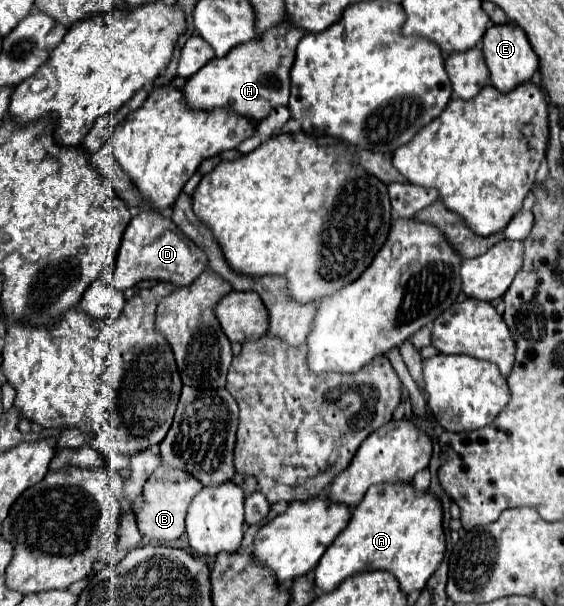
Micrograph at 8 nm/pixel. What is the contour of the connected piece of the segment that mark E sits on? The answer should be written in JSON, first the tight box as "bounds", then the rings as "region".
{"bounds":[483,22,539,92],"region":[[[507,22],[505,26],[489,26],[483,38],[483,56],[489,68],[489,80],[491,86],[495,86],[499,92],[511,92],[513,88],[517,88],[519,84],[525,84],[531,80],[531,76],[539,70],[539,60],[537,54],[533,52],[525,32],[513,24]]]}

